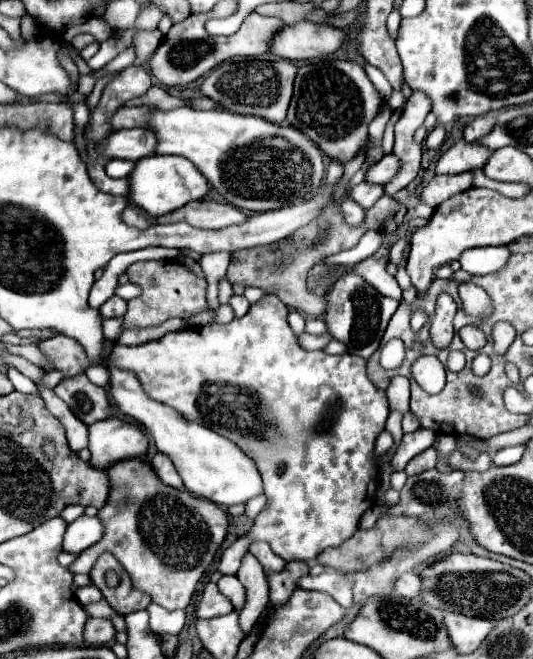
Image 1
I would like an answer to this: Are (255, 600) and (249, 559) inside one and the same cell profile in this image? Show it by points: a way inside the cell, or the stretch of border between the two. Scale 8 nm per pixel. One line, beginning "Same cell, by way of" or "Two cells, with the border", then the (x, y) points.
Same cell, by way of (252, 580)

